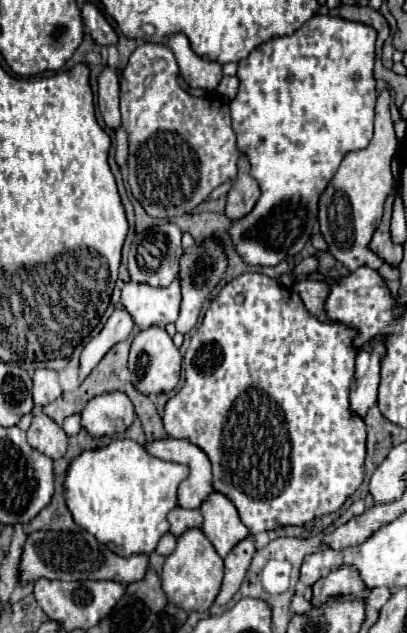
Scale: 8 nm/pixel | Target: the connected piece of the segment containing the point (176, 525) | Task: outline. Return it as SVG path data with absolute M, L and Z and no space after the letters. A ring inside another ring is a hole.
M175 507L173 511L169 511L167 515L169 523L171 523L171 533L177 537L183 533L183 529L189 529L189 527L201 527L203 523L203 517L199 513L199 509L183 509L183 507Z

